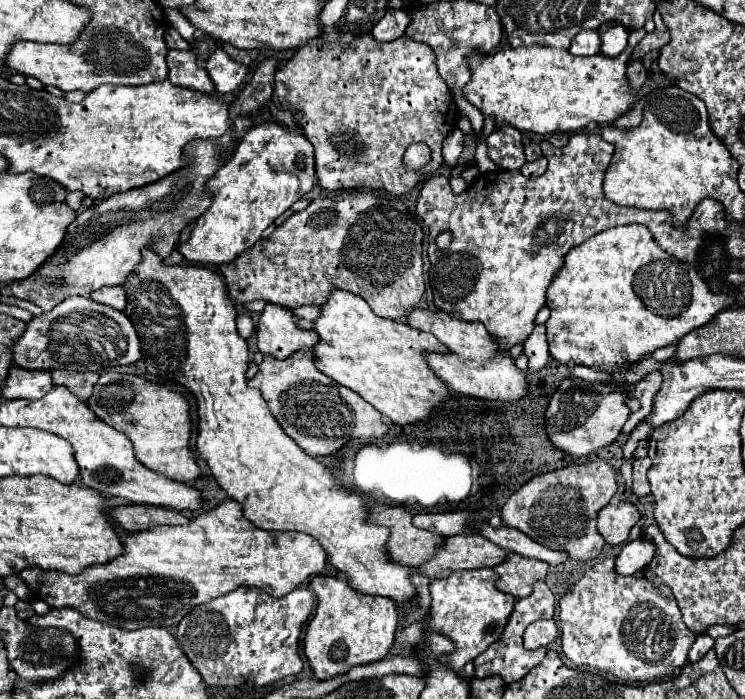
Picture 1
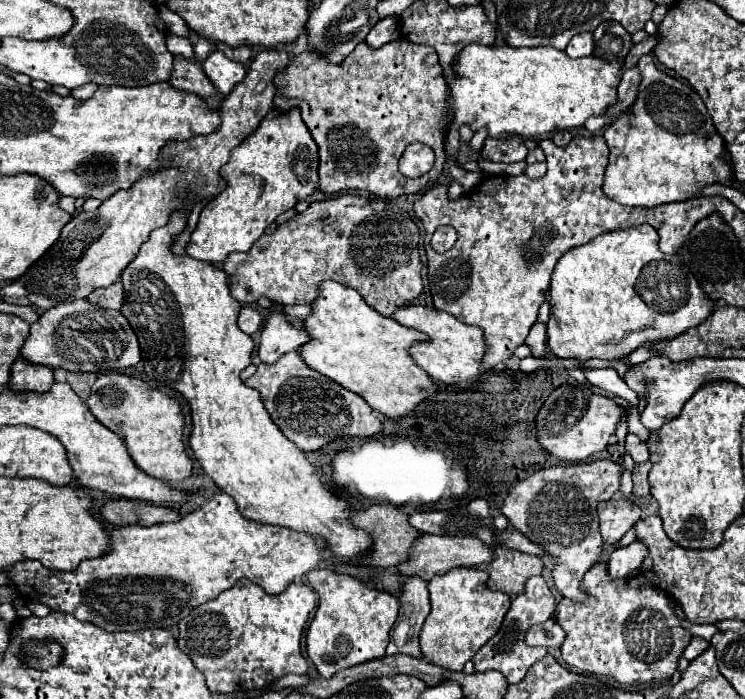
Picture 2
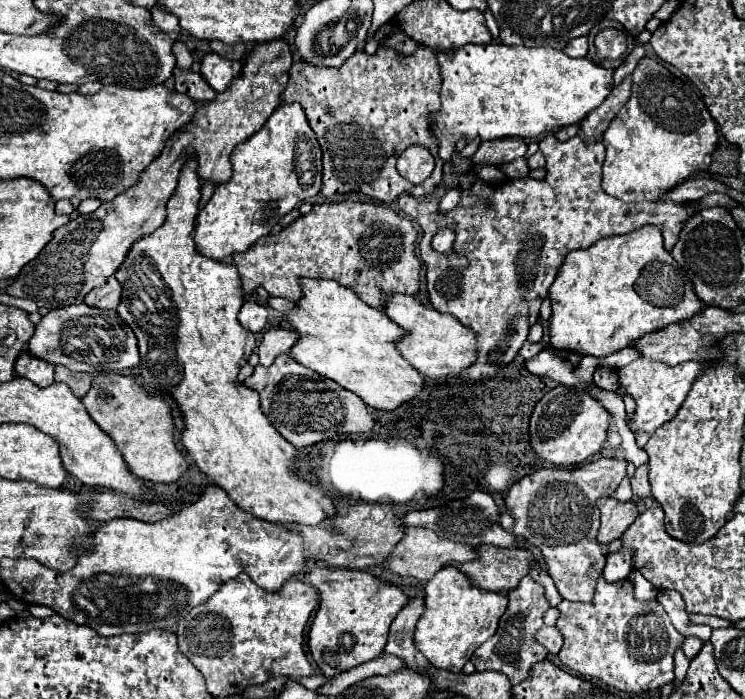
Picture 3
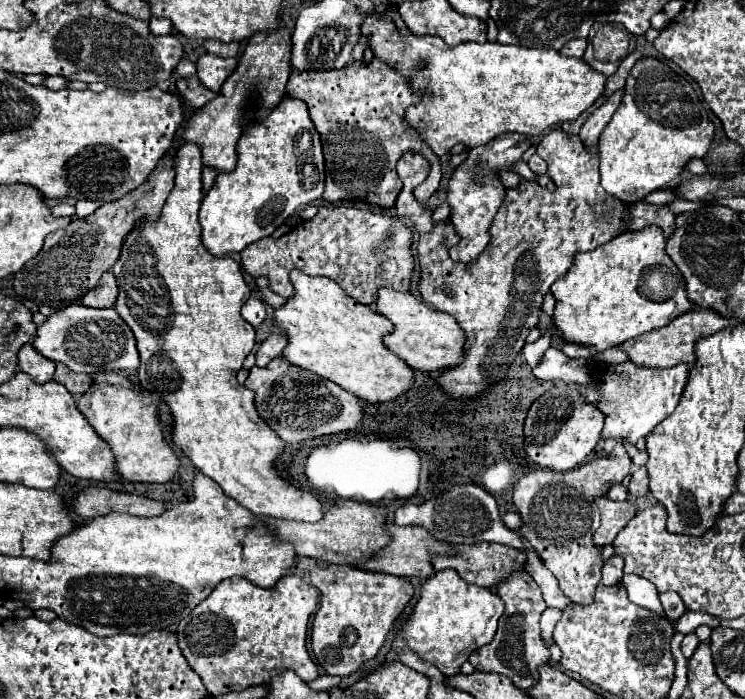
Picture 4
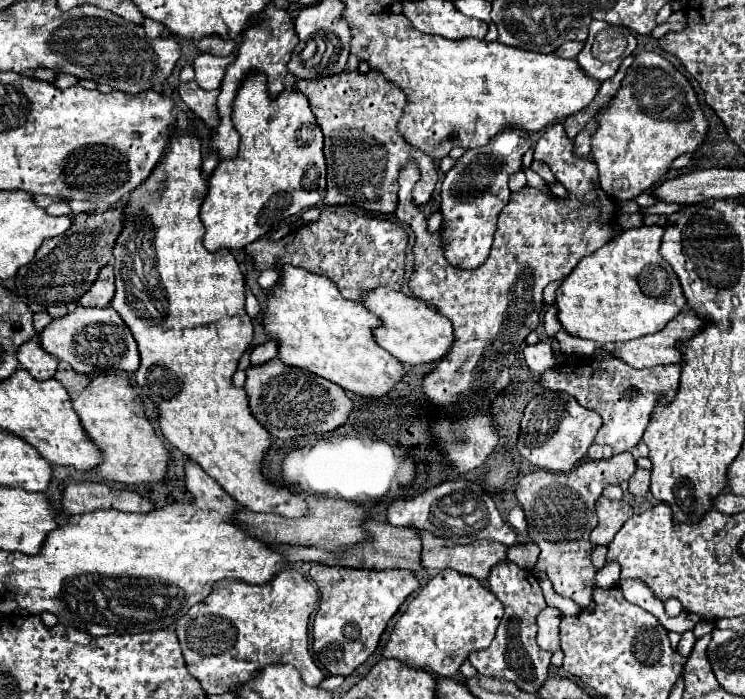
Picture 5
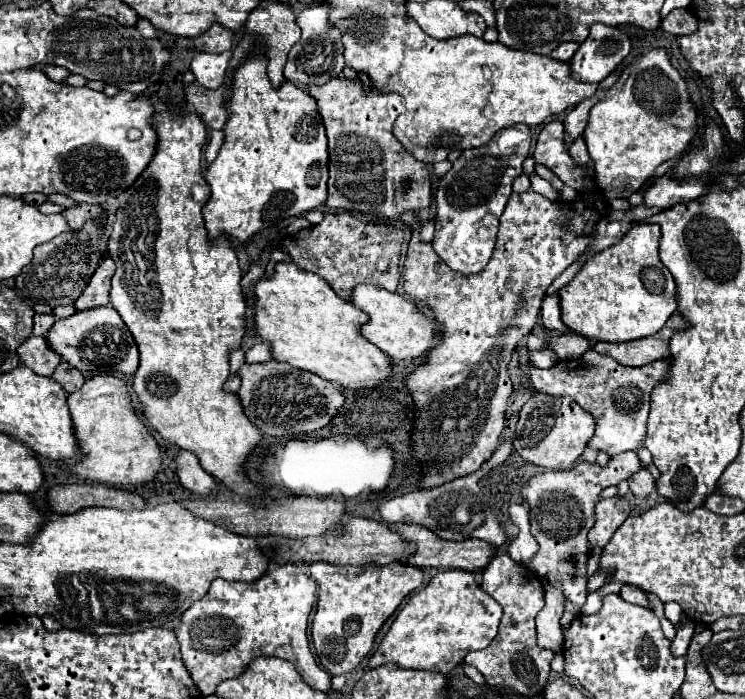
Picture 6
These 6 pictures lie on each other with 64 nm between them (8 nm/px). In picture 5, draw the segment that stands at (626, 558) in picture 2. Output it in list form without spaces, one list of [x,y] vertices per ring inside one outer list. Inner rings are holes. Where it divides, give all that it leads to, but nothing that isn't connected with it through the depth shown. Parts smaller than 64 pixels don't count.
[[[608,562],[602,570],[598,570],[598,574],[596,574],[596,586],[598,588],[612,588],[614,584],[618,584],[618,576],[620,576],[618,564]]]

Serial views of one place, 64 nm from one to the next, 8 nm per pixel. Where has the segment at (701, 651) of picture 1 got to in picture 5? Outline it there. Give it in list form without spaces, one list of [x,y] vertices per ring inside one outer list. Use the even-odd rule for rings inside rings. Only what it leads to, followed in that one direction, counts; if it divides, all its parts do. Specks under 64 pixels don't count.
[[[692,630],[682,632],[682,638],[680,638],[680,642],[678,642],[676,652],[678,652],[678,654],[682,654],[682,656],[688,656],[688,654],[690,654],[690,650],[692,650],[692,646],[694,646],[694,642],[696,642],[696,636],[694,636],[694,632],[692,632]]]

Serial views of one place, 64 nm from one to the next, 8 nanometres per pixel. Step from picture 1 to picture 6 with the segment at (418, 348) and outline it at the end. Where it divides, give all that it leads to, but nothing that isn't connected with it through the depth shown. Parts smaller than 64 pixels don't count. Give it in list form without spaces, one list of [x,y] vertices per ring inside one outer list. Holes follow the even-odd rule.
[[[278,262],[274,266],[274,274],[258,280],[258,284],[254,286],[254,310],[254,332],[262,338],[262,342],[270,346],[272,358],[278,362],[286,362],[294,368],[318,374],[320,378],[338,382],[340,386],[348,388],[374,388],[382,380],[392,376],[390,358],[358,334],[358,326],[364,324],[366,316],[348,300],[336,296],[336,292],[332,292],[332,288],[324,284],[320,276],[304,272],[296,264]]]

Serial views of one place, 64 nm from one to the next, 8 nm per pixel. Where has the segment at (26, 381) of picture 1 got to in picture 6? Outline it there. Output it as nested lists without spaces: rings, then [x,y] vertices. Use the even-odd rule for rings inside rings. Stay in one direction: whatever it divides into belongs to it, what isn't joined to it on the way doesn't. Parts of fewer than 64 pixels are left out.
[[[30,336],[18,346],[20,364],[28,366],[30,370],[38,372],[40,376],[52,376],[56,366],[60,364],[58,352],[48,346],[44,336]]]

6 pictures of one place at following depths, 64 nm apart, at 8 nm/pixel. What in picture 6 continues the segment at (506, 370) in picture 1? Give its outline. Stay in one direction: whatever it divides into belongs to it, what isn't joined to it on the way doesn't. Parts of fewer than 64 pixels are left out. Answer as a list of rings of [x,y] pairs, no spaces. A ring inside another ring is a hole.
[[[358,284],[352,290],[350,302],[368,316],[368,322],[360,326],[360,334],[368,342],[376,344],[388,356],[398,356],[400,360],[418,358],[418,356],[424,356],[434,346],[436,324],[410,298],[396,292],[388,292],[378,286]]]

